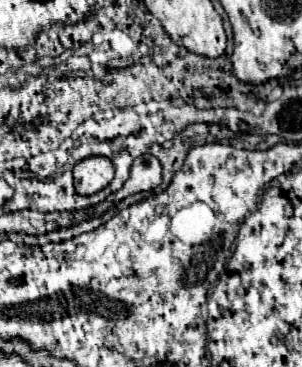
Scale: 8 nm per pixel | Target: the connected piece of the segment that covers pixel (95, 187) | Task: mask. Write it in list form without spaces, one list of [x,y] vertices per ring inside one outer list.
[[[90,156],[90,160],[82,160],[74,166],[74,188],[82,196],[100,192],[112,178],[114,166],[110,160],[102,160],[102,156]]]

